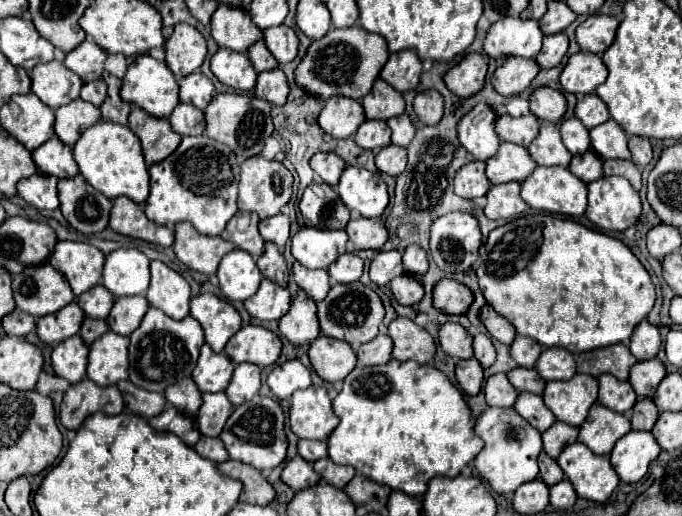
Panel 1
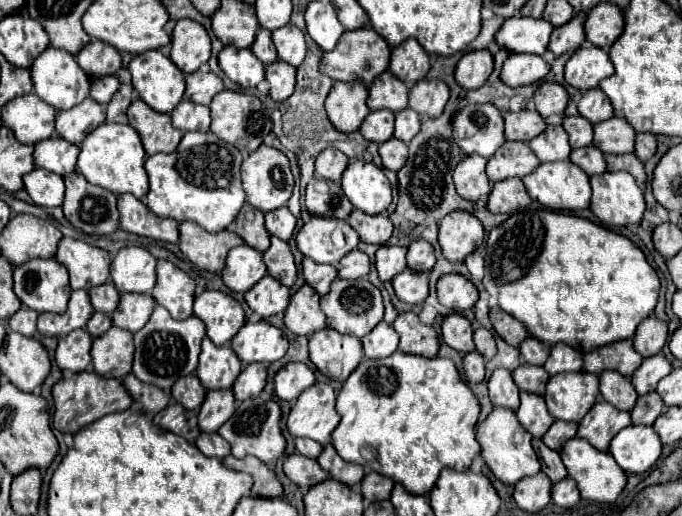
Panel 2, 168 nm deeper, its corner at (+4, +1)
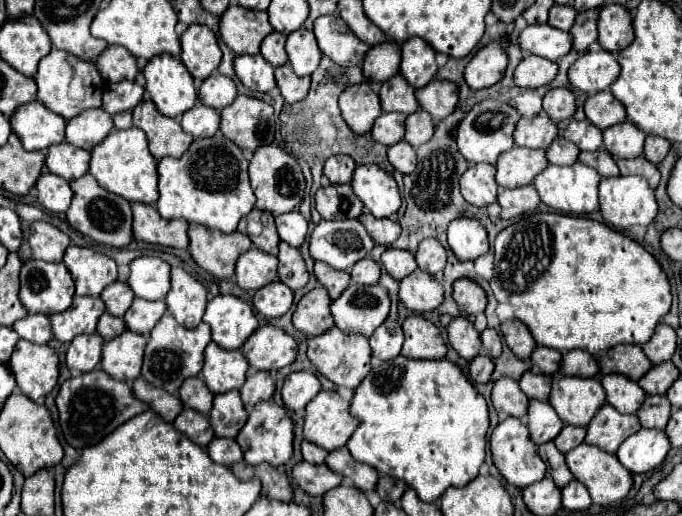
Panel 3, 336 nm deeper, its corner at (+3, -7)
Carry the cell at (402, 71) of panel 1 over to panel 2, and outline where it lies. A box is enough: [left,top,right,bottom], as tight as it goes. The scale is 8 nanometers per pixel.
[388,39,430,87]

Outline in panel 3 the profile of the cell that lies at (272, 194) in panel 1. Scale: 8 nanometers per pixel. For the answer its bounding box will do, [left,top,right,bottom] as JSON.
[249,145,305,215]

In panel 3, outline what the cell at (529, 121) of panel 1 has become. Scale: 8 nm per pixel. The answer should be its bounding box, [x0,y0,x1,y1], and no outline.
[515,113,559,149]

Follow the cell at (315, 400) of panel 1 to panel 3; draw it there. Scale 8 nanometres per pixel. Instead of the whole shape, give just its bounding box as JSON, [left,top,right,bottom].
[305,391,359,451]

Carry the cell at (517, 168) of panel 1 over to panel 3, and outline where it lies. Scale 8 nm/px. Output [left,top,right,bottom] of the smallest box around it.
[497,147,549,187]

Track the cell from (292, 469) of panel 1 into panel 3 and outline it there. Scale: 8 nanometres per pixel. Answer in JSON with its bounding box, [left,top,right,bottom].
[293,461,343,497]

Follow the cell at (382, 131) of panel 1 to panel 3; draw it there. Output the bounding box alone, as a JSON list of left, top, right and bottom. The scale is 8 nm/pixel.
[371,113,405,147]

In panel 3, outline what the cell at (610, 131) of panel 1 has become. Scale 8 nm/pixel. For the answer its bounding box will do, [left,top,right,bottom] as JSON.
[603,121,645,159]

